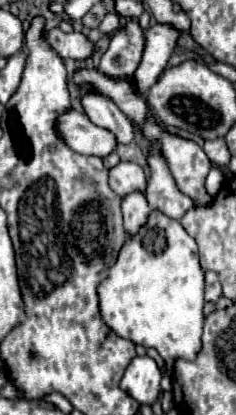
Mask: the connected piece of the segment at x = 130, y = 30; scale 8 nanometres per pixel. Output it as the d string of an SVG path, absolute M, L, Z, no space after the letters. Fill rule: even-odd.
M130 20L124 28L120 28L112 36L110 46L98 64L98 72L114 78L132 76L140 64L142 48L144 48L144 30L138 26L136 20Z

